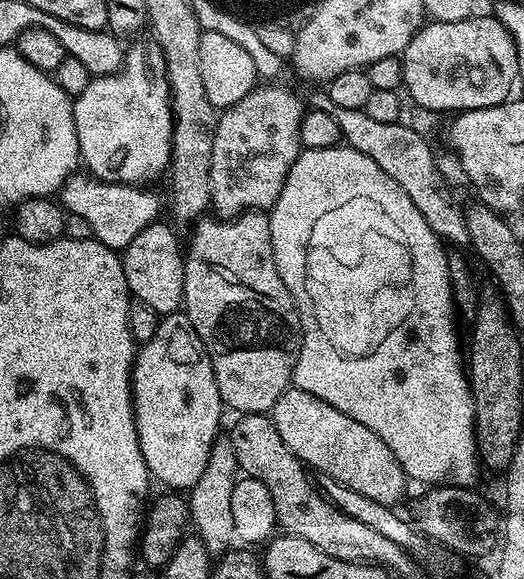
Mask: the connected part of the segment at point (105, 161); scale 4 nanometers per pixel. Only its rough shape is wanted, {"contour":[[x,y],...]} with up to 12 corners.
{"contour":[[155,40],[72,103],[83,168],[147,186],[171,163]]}

